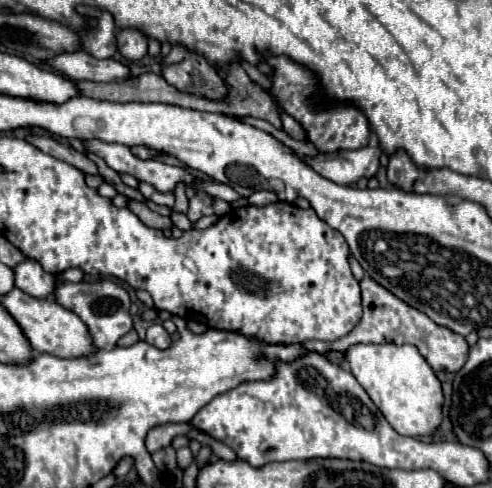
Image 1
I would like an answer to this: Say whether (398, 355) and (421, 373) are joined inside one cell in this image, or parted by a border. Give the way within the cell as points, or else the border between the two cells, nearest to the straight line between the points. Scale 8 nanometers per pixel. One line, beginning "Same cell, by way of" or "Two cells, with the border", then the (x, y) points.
Same cell, by way of (410, 367)

